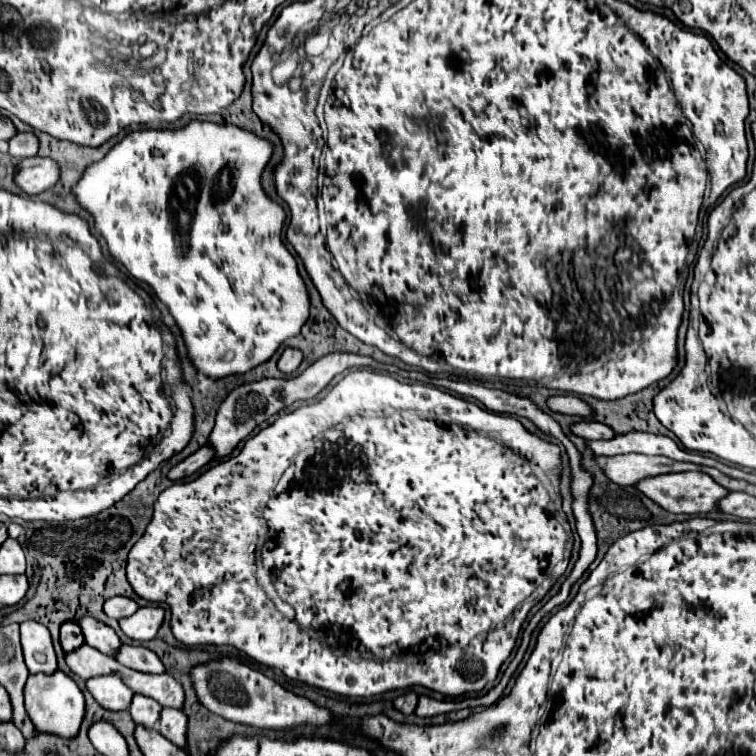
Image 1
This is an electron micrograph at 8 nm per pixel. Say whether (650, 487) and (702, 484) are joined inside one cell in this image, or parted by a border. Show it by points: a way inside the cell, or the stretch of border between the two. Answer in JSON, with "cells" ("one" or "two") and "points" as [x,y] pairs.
{"cells":"one","points":[[670,481]]}

